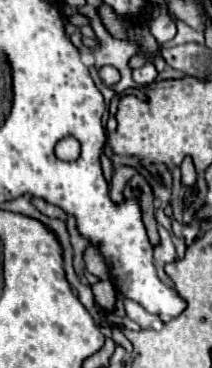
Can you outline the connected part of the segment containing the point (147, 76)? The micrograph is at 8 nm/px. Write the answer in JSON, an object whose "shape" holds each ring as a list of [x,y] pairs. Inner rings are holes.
{"shape":[[[151,63],[132,71],[133,80],[140,85],[147,85],[155,81],[158,76],[156,68]]]}

